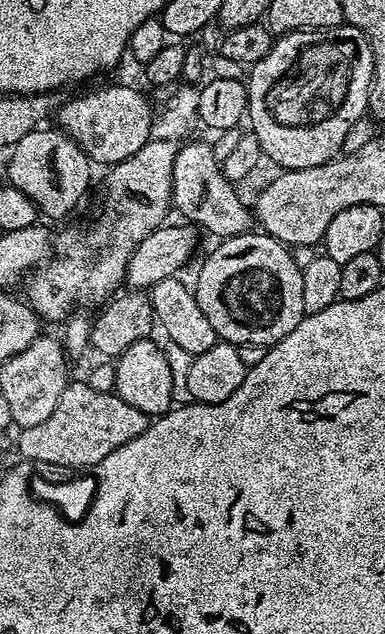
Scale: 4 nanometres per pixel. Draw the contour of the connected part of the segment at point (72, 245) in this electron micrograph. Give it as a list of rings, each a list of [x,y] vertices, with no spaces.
[[[149,140],[134,156],[107,171],[100,215],[88,227],[68,226],[57,238],[55,235],[48,261],[27,279],[26,302],[37,317],[45,323],[60,324],[79,307],[79,302],[93,302],[100,308],[121,289],[134,248],[162,226],[168,206],[170,210],[173,205],[172,173],[177,149],[175,141]]]

